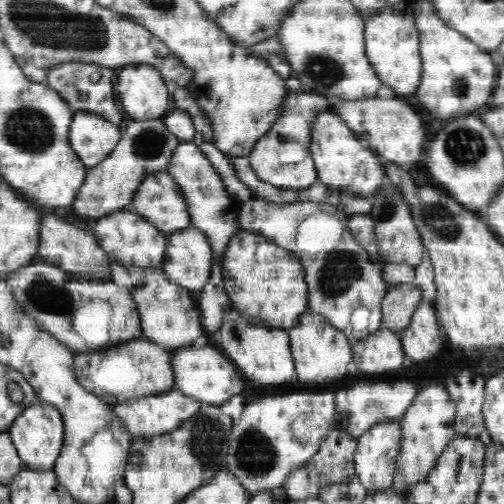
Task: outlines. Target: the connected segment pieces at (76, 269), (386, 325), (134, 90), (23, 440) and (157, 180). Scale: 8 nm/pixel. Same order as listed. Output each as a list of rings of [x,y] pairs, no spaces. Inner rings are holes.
[[[53,214],[42,217],[40,246],[36,256],[37,260],[57,265],[58,268],[71,274],[73,278],[94,281],[112,280],[111,258],[105,250],[99,247],[95,235]]]
[[[408,283],[390,285],[382,300],[381,329],[401,332],[411,323],[416,308],[422,300],[422,291],[418,286]]]
[[[147,64],[122,67],[115,87],[116,99],[133,120],[163,118],[174,102],[158,69]]]
[[[37,399],[14,419],[6,432],[14,442],[14,447],[17,449],[18,457],[23,461],[24,468],[34,471],[44,469],[52,471],[64,446],[64,426],[60,409],[53,404]]]
[[[166,170],[146,176],[130,207],[169,235],[192,226],[182,188]]]

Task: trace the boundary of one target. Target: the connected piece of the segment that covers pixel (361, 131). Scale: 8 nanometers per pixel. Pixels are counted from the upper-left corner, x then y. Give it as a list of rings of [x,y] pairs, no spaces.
[[[370,98],[370,100],[337,101],[330,105],[350,130],[368,143],[368,148],[388,162],[398,165],[416,162],[424,152],[426,128],[418,112],[398,98]]]

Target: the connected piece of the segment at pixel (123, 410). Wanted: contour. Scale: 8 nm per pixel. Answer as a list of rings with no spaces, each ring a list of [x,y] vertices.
[[[172,388],[154,396],[120,402],[122,404],[115,404],[113,409],[122,419],[122,424],[127,428],[128,433],[132,436],[154,436],[154,434],[162,435],[176,430],[186,418],[194,416],[200,410],[201,401],[182,394],[177,388]]]

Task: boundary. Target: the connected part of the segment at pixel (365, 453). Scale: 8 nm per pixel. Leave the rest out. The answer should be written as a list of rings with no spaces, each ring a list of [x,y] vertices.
[[[398,420],[375,424],[357,439],[353,456],[355,471],[370,494],[393,486],[401,443],[402,431]]]

